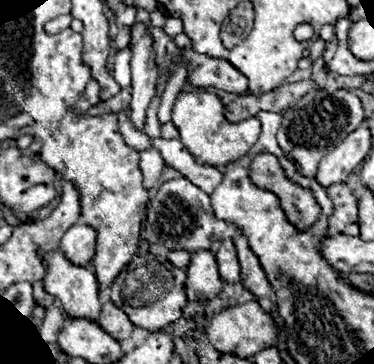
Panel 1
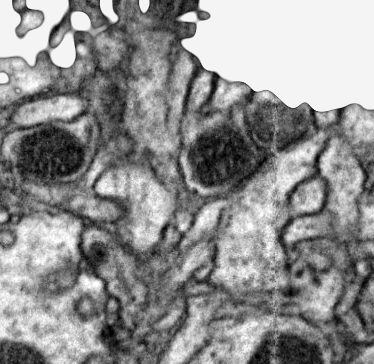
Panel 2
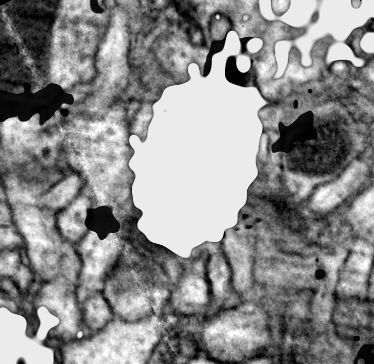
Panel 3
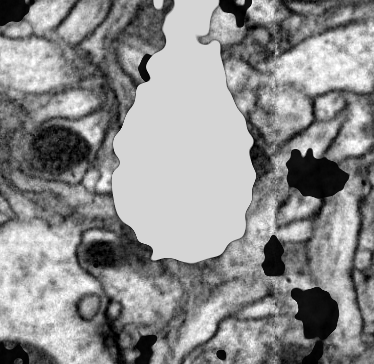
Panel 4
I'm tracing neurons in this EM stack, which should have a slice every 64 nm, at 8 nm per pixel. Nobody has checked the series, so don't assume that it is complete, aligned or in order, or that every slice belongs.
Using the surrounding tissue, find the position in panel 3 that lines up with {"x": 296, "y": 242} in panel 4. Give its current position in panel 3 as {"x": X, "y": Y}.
{"x": 63, "y": 178}

